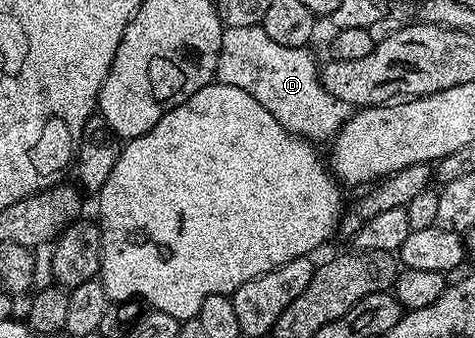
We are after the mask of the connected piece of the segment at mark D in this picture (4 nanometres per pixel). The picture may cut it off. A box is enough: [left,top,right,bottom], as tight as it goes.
[216,26,351,143]

